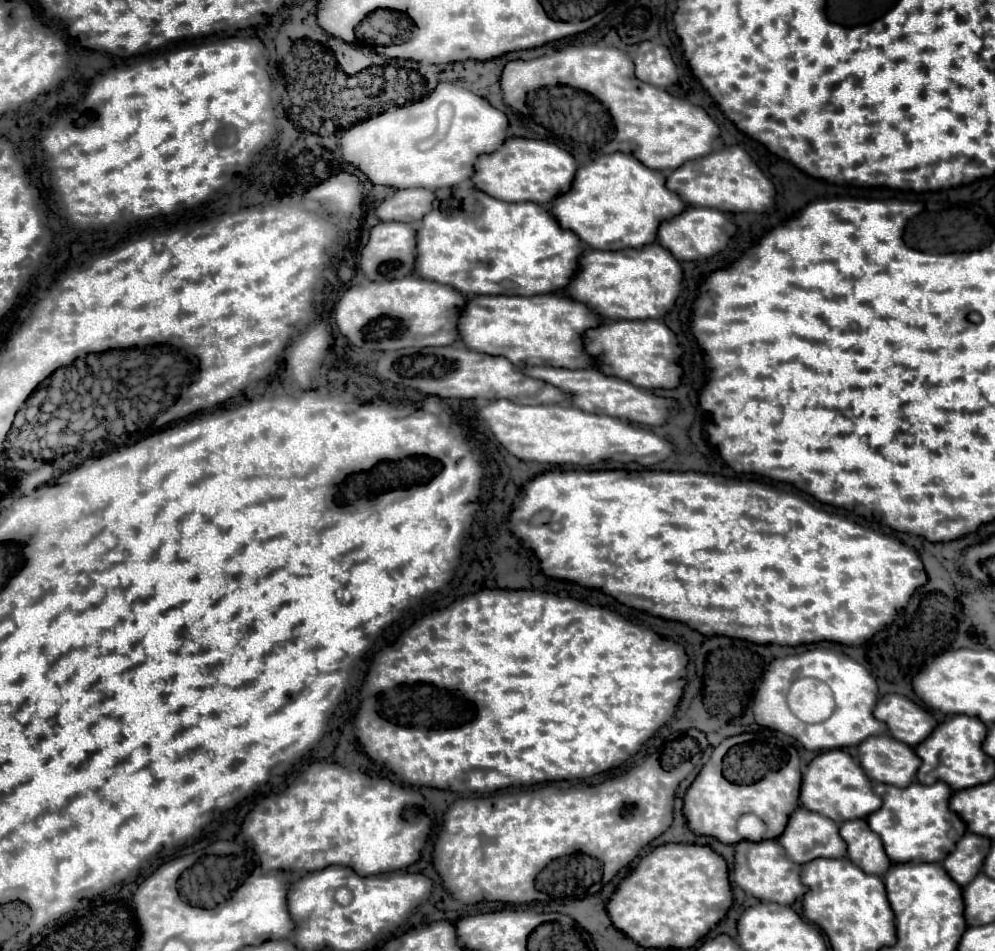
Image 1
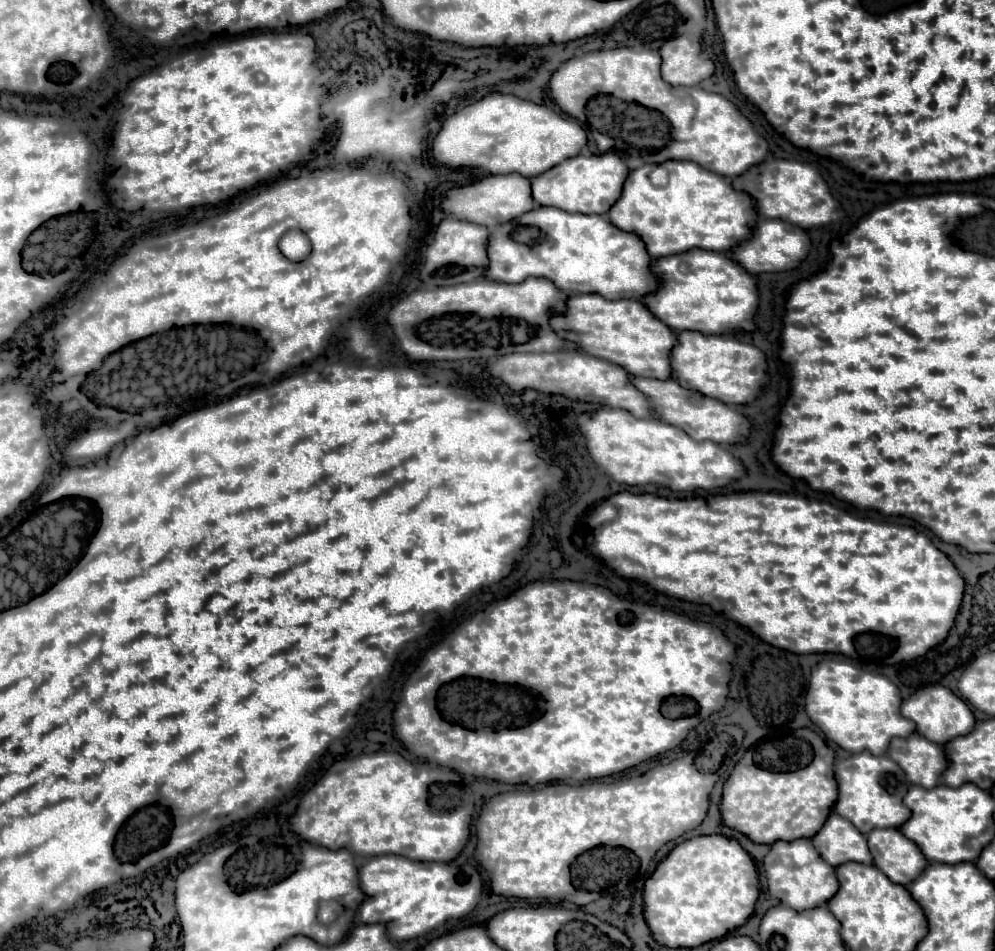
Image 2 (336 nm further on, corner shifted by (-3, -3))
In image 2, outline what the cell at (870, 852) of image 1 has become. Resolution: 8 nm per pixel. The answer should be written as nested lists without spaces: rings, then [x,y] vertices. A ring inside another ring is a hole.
[[[873,829],[865,835],[873,865],[881,869],[893,883],[907,885],[911,877],[919,877],[927,863],[919,847],[903,837],[899,829]]]

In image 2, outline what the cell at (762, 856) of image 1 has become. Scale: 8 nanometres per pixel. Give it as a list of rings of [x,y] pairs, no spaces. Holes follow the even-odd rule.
[[[797,839],[793,843],[777,841],[771,845],[771,851],[761,861],[763,873],[767,879],[769,895],[779,899],[783,905],[791,909],[813,909],[827,903],[839,889],[839,881],[835,877],[835,867],[827,865],[809,839]]]

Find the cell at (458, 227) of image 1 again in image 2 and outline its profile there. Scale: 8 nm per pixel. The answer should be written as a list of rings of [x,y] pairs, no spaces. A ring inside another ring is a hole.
[[[533,207],[489,229],[487,257],[489,265],[483,277],[501,283],[523,283],[527,277],[543,277],[567,295],[597,293],[605,299],[641,299],[657,289],[657,279],[649,273],[651,257],[643,241],[613,227],[605,215]]]

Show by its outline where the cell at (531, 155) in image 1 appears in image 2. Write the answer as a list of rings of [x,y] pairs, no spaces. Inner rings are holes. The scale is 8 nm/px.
[[[583,149],[577,157],[569,157],[549,171],[531,179],[533,201],[537,205],[559,207],[569,213],[599,213],[605,215],[619,199],[623,177],[627,177],[627,165],[614,151],[590,154]]]

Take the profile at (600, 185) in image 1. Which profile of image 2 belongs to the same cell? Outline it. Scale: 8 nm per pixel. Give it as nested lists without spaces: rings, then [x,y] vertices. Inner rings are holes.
[[[665,161],[661,165],[661,171],[667,173],[665,185],[655,185],[651,173],[657,167],[647,163],[629,171],[619,201],[607,213],[615,227],[641,237],[653,259],[685,253],[687,249],[723,253],[749,237],[749,223],[757,217],[753,201],[745,193],[735,191],[723,175],[705,171],[693,161]]]

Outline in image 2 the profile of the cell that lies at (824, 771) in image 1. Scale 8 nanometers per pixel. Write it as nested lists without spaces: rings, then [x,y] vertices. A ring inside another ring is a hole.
[[[857,753],[835,763],[835,779],[839,787],[833,811],[851,821],[863,835],[881,827],[901,827],[911,817],[911,811],[903,805],[903,797],[909,789],[909,781],[899,765],[889,757],[877,757],[871,753]]]

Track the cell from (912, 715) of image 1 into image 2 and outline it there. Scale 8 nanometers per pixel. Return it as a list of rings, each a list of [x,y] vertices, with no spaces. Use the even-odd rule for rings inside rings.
[[[929,685],[927,689],[921,689],[915,695],[911,695],[909,699],[905,699],[901,703],[901,715],[915,721],[915,725],[917,725],[915,731],[919,735],[923,735],[925,739],[939,743],[939,745],[947,743],[951,737],[959,737],[959,735],[967,733],[967,729],[971,729],[971,725],[975,725],[975,717],[971,713],[969,705],[941,685]]]

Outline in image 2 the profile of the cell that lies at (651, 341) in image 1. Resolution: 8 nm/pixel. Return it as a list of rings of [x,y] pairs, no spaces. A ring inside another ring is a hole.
[[[679,331],[677,345],[669,353],[673,379],[685,389],[695,389],[717,401],[739,405],[757,399],[761,385],[767,383],[765,355],[729,335],[703,335],[699,331]]]

